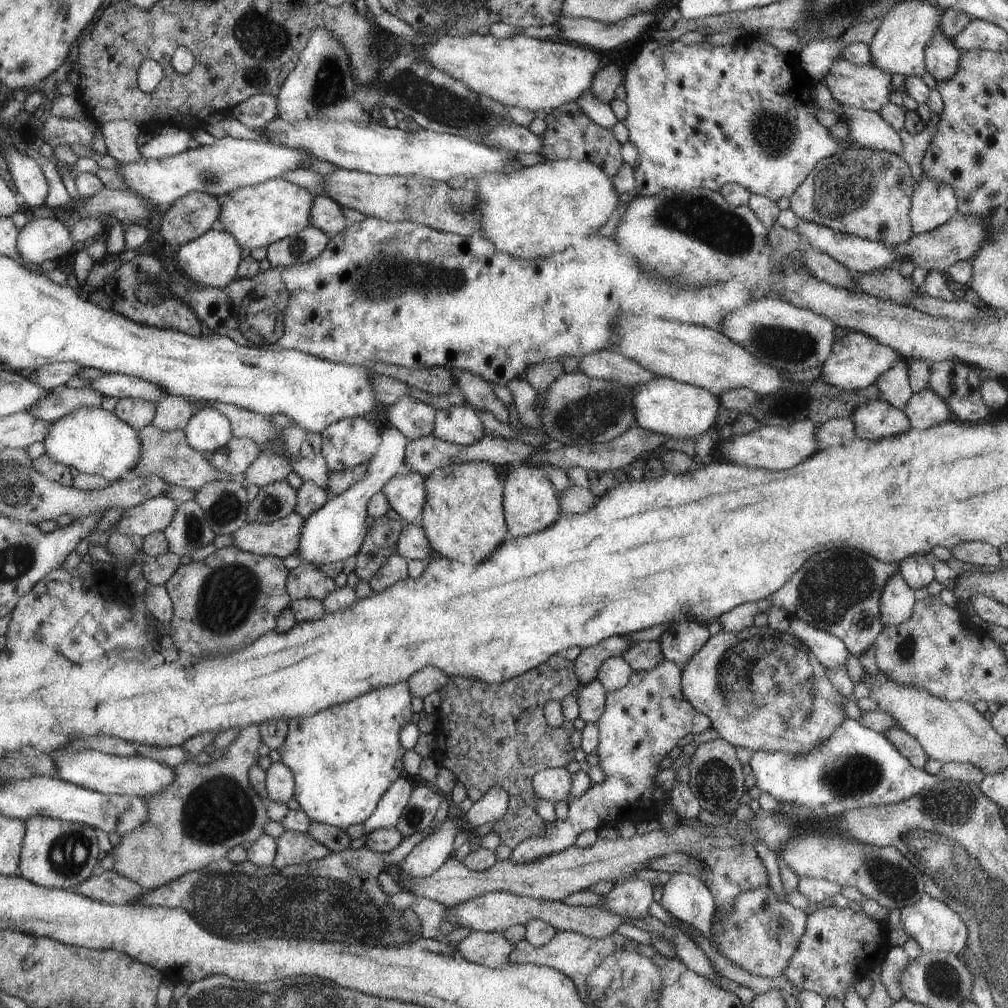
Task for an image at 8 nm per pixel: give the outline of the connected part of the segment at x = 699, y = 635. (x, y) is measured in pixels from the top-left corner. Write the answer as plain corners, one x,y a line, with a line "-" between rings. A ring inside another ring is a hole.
686,621
670,626
658,639
664,658
683,667
710,637
707,626

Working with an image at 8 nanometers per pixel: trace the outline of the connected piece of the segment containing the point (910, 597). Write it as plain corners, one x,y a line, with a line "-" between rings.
899,572
888,579
881,596
881,620
885,626
898,626
913,615
916,592

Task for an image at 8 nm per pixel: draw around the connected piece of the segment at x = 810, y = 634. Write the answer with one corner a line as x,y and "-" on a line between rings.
793,615
790,616
789,631
804,642
827,669
846,666
850,651
838,636
830,634
825,629
814,628
812,624

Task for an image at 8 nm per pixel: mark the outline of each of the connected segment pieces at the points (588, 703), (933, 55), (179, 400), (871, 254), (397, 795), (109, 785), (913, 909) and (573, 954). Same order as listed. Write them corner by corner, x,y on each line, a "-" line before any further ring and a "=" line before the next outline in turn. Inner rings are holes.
597,678
592,683
583,685
576,693
579,717
586,723
597,723
605,712
608,702
608,690
=
937,31
925,48
925,65
937,80
948,80
957,72
961,52
942,31
=
166,394
162,397
156,408
156,416
152,420
153,429
159,431
185,430
190,418
202,410
205,406
188,400
186,397
172,396
=
800,219
796,230
800,236
804,236
804,238
808,240
808,245
829,254
836,262
840,262
842,266
846,265
846,268
849,268
854,274
866,274
866,272
876,272
878,270
882,272
882,270
889,268
890,264
898,259
897,249
895,249
893,245
887,245
883,242
874,242
866,240
861,236
854,236
854,234
835,231
834,229
814,222
=
403,777
393,782
388,787
388,790
384,792
382,798
380,798
380,802
376,805
372,816
363,822
363,836
353,839
348,849
358,850
360,846
365,844
367,834
372,832
372,830
395,827
400,814
402,814
402,810
406,808
412,789
410,782
=
90,749
82,752
60,753
55,759
58,764
57,778
109,795
154,796
166,790
178,778
176,768
158,764
156,760
150,760
138,754
118,756
=
925,894
917,903
901,908
900,920
908,936
914,938
924,952
948,951
960,953
969,942
969,927
961,917
945,901
938,900
=
556,931
556,934
541,947
535,947
528,939
524,938
516,946
514,946
513,954
510,955
510,963
518,964
535,964
538,966
547,966
559,970
569,976
572,980
576,980
580,986
590,979
590,976
606,959
612,957
618,949
624,951
640,952
642,944
628,939
616,932
610,934
608,938
586,938
582,934
568,931

